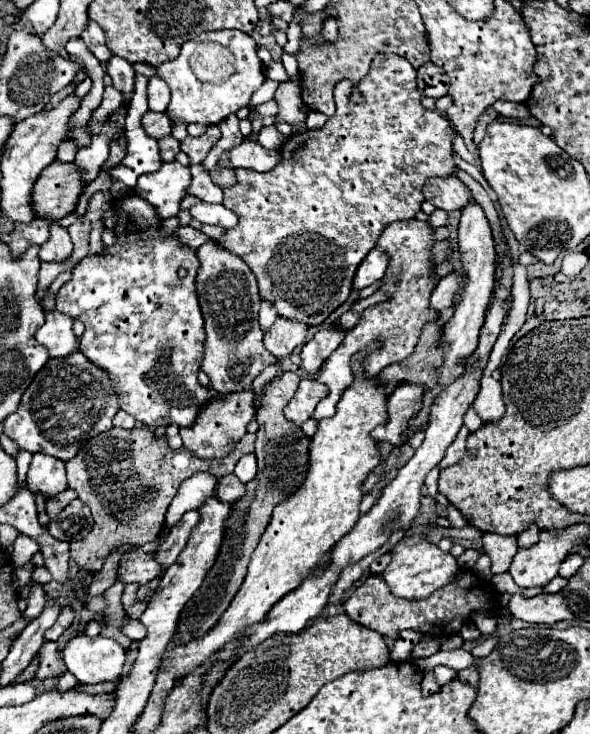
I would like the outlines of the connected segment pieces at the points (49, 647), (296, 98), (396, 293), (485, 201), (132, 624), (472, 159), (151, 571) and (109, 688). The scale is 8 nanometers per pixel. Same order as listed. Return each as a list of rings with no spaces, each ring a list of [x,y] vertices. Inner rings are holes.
[[[44,642],[40,648],[40,668],[36,672],[36,680],[46,680],[46,678],[60,678],[66,672],[64,662],[58,658],[58,644],[56,642]]]
[[[282,82],[276,90],[274,100],[280,108],[280,114],[278,114],[280,120],[284,120],[288,124],[304,124],[306,122],[306,116],[298,110],[298,106],[302,104],[302,98],[300,98],[300,88],[296,82]]]
[[[412,218],[412,220],[388,224],[386,230],[382,232],[382,236],[378,238],[378,246],[384,246],[386,252],[392,258],[390,266],[388,266],[388,270],[382,278],[384,280],[382,290],[386,290],[392,296],[392,300],[366,308],[364,316],[362,316],[362,322],[346,334],[342,344],[324,362],[316,380],[326,384],[330,388],[330,394],[316,406],[314,416],[312,416],[314,420],[334,416],[336,402],[340,400],[340,394],[354,380],[354,374],[350,370],[350,360],[352,360],[354,354],[362,352],[366,346],[376,342],[376,338],[380,338],[380,342],[384,342],[384,346],[376,354],[368,354],[368,358],[364,358],[364,368],[366,368],[368,376],[370,378],[378,376],[380,370],[386,368],[388,364],[394,364],[394,362],[400,362],[400,360],[408,358],[408,354],[412,354],[412,350],[416,348],[422,326],[426,322],[438,318],[438,312],[428,306],[430,294],[436,288],[436,280],[432,278],[434,266],[430,266],[430,260],[428,260],[430,258],[430,248],[434,246],[432,232],[434,230],[428,226],[428,222],[420,222],[420,220]]]
[[[460,168],[454,170],[454,176],[458,176],[458,178],[472,190],[472,198],[474,198],[474,202],[484,210],[484,214],[486,214],[486,218],[488,218],[488,222],[490,222],[490,226],[492,226],[492,234],[500,234],[500,232],[502,232],[502,228],[500,228],[500,216],[498,216],[498,212],[496,212],[496,208],[494,208],[494,204],[492,204],[492,198],[488,196],[488,192],[486,192],[470,174],[466,174],[466,172],[460,170]]]
[[[128,620],[122,624],[122,632],[132,640],[140,640],[144,636],[144,624],[140,620]]]
[[[456,135],[454,142],[452,144],[453,151],[459,155],[463,160],[468,163],[478,167],[480,169],[480,160],[478,157],[474,156],[466,145],[464,144],[464,140],[460,135]]]
[[[132,552],[120,560],[116,578],[124,584],[136,582],[138,586],[144,586],[154,578],[162,578],[162,574],[164,568],[156,562],[156,552]]]
[[[104,682],[96,685],[87,685],[80,683],[73,691],[86,692],[87,694],[100,694],[102,692],[114,692],[117,687],[116,682]]]

